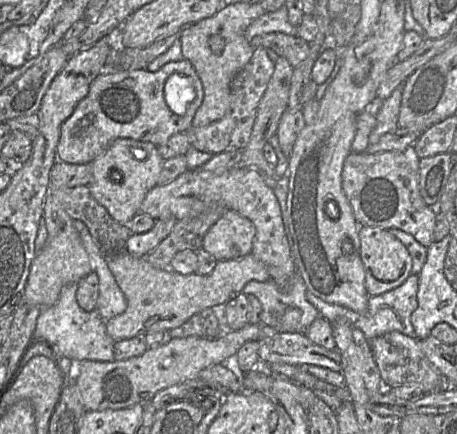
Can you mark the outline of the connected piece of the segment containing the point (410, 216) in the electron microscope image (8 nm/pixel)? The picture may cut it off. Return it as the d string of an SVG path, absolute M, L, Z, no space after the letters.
M414 144L401 151L386 151L375 154L350 153L343 164L342 189L349 200L359 226L397 228L411 234L421 245L428 248L434 243L437 220L436 207L428 206L419 191L419 157Z

